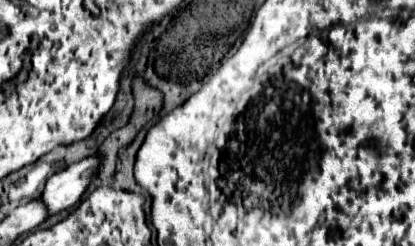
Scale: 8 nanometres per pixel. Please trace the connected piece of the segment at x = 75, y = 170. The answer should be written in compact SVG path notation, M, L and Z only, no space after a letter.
M90 156L48 178L40 200L44 202L50 216L74 206L80 200L90 180L96 176L98 164L100 160L96 156Z

